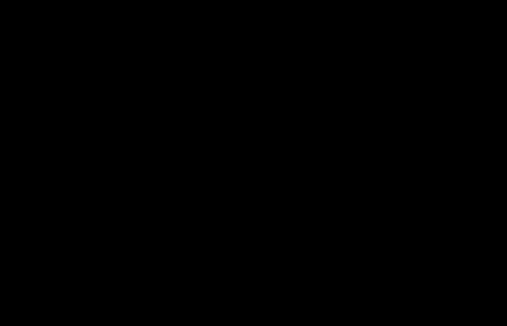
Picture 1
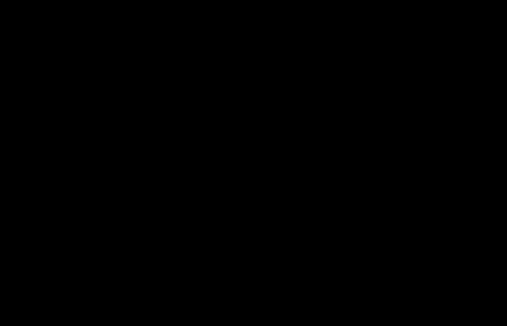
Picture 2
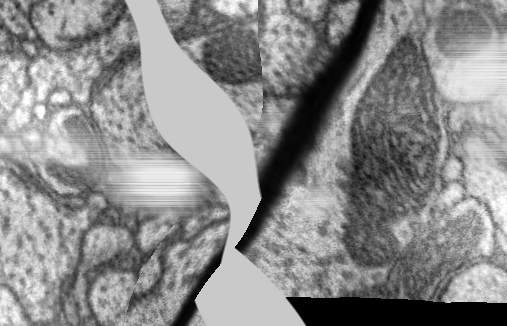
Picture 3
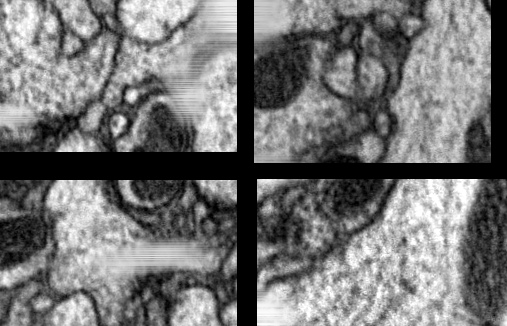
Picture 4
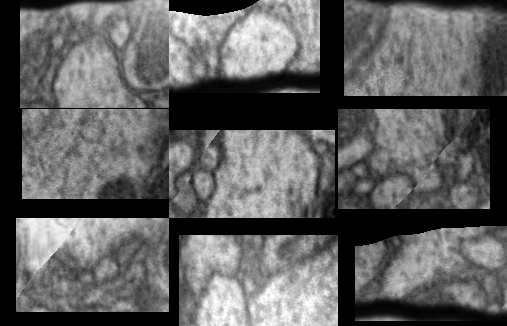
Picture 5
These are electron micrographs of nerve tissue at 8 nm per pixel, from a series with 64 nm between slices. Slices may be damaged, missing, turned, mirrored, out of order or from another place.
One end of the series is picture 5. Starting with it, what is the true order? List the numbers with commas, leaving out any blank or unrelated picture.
5, 4, 3

